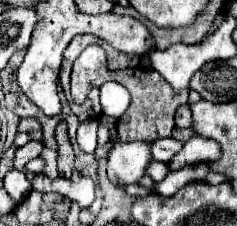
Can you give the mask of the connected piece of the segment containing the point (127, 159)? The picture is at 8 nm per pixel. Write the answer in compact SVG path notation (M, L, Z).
M149 141L117 143L107 161L109 181L117 187L137 183L143 175L147 175L147 167L151 161L153 157Z

